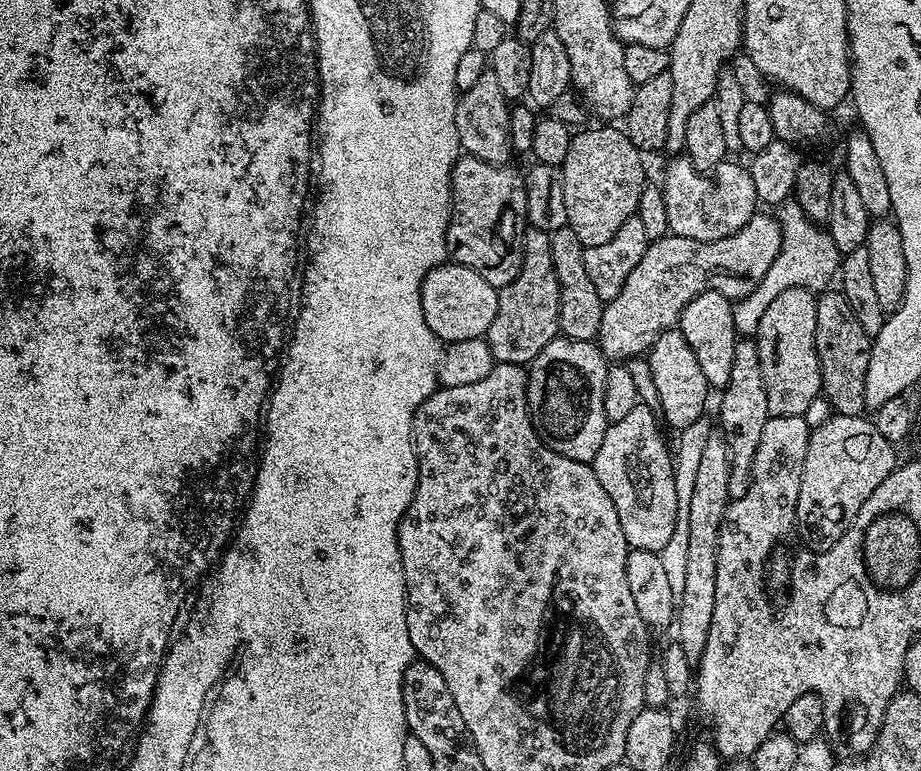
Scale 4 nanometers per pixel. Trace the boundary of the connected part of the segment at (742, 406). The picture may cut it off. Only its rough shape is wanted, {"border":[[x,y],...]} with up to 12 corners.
{"border":[[737,339],[718,428],[730,501],[750,490],[769,417],[755,339]]}

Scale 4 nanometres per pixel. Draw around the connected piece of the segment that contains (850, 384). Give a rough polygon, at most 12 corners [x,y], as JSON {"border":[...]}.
{"border":[[839,290],[816,296],[822,396],[866,408],[873,337]]}

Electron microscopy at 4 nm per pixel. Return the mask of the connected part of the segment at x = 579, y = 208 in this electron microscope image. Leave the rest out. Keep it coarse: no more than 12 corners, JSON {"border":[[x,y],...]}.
{"border":[[585,127],[559,165],[568,227],[602,246],[635,216],[645,157]]}

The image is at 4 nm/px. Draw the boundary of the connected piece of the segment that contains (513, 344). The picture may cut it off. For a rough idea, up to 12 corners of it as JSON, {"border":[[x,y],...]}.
{"border":[[524,229],[518,278],[487,334],[498,364],[531,365],[560,332],[549,233]]}

